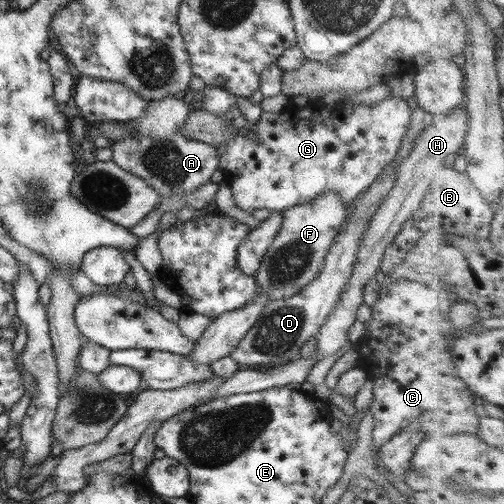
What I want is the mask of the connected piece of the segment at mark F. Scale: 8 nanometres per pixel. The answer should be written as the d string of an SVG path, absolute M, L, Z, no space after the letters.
M325 193L307 204L299 204L282 212L282 221L265 249L257 270L252 274L257 290L270 300L297 294L319 272L324 254L333 242L347 208L335 193Z

